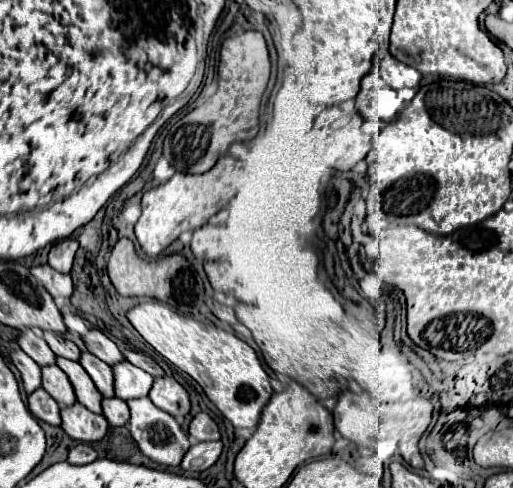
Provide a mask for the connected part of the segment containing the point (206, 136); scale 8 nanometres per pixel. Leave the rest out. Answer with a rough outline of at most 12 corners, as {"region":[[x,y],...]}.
{"region":[[228,38],[218,90],[164,128],[162,156],[202,174],[258,132],[270,56]]}

